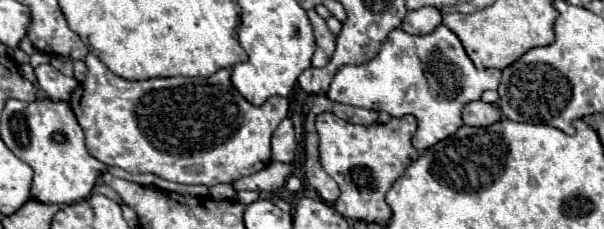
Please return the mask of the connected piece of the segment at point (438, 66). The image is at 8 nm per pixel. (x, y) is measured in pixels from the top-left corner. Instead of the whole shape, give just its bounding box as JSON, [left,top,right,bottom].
[327,25,501,151]

